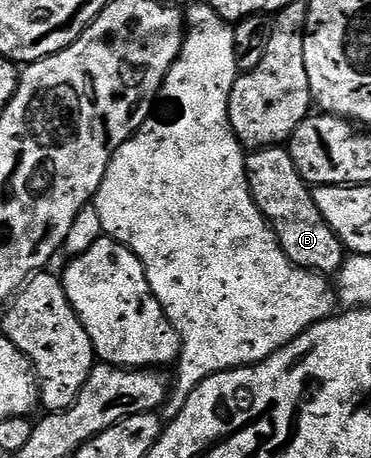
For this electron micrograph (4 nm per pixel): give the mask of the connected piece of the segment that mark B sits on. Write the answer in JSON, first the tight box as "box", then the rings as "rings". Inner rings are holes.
{"box":[247,145,345,276],"rings":[[[281,145],[251,150],[247,154],[247,179],[257,208],[271,223],[285,256],[289,256],[292,264],[324,276],[338,275],[345,259],[344,244],[333,228],[329,228],[325,216],[321,216],[312,187],[297,172],[290,149]]]}

